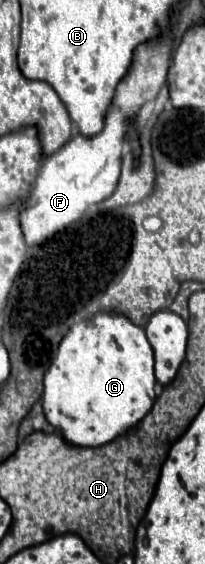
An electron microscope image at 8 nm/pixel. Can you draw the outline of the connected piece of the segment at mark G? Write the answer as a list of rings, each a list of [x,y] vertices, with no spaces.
[[[100,312],[78,322],[60,342],[58,354],[44,376],[44,414],[74,446],[102,446],[136,426],[154,404],[154,352],[144,328],[118,312]]]

